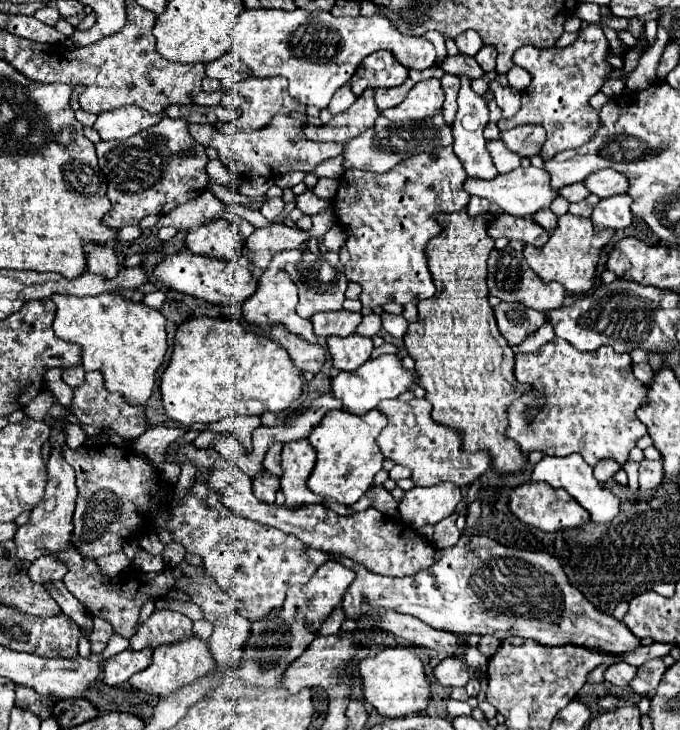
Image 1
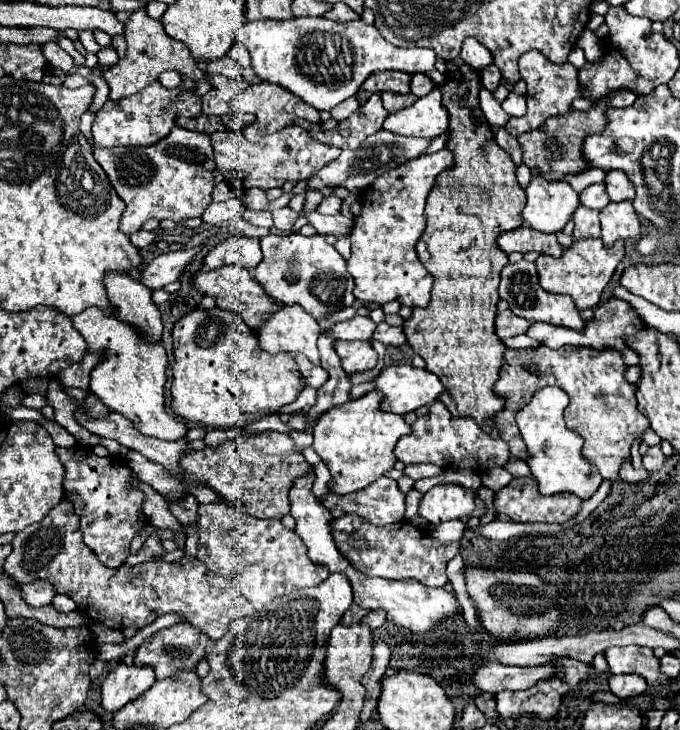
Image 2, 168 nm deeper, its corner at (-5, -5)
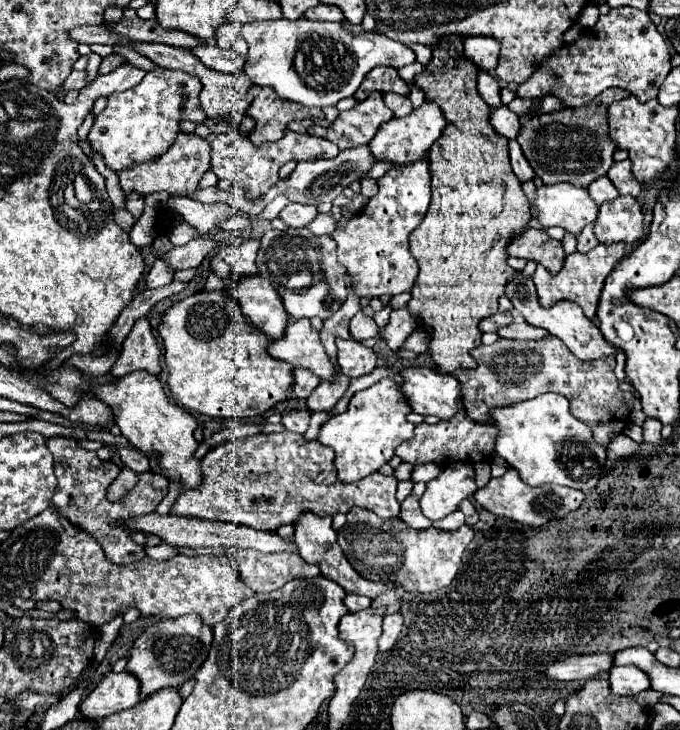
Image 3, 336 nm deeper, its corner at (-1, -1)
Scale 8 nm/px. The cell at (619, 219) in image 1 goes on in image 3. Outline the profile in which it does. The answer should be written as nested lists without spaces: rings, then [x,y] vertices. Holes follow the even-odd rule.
[[[617,196],[599,206],[595,220],[595,236],[601,244],[625,242],[633,244],[643,238],[643,214],[633,196]]]

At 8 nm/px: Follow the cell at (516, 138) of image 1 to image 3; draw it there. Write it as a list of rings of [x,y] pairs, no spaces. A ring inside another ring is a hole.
[[[607,88],[597,94],[587,106],[579,108],[563,108],[559,112],[539,114],[529,118],[517,136],[521,150],[535,170],[535,174],[545,184],[555,182],[571,182],[575,186],[587,186],[599,176],[605,176],[613,164],[615,146],[607,138],[607,108],[609,104],[627,98],[629,90]]]

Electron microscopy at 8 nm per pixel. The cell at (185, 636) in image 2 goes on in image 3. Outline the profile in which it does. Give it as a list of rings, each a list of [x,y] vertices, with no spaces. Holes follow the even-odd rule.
[[[181,616],[149,626],[133,644],[131,658],[127,662],[127,672],[135,674],[141,682],[141,700],[167,686],[179,688],[185,680],[189,680],[205,662],[211,640],[213,630],[203,624],[199,616]]]

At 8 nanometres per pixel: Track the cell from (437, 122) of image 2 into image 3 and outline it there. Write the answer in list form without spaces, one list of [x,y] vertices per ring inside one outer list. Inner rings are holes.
[[[427,100],[419,108],[415,108],[409,116],[391,118],[389,122],[385,122],[377,130],[375,138],[369,142],[369,148],[371,148],[371,152],[375,154],[377,160],[391,160],[395,164],[411,164],[411,162],[417,162],[421,158],[425,158],[423,154],[441,136],[445,126],[447,126],[447,122],[445,122],[445,116],[443,116],[441,108],[433,100]]]

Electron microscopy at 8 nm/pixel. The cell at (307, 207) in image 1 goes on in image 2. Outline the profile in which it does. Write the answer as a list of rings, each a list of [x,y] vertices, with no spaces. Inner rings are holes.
[[[329,196],[321,202],[321,206],[316,209],[317,212],[321,214],[337,214],[341,210],[342,200],[337,198],[337,196]]]

